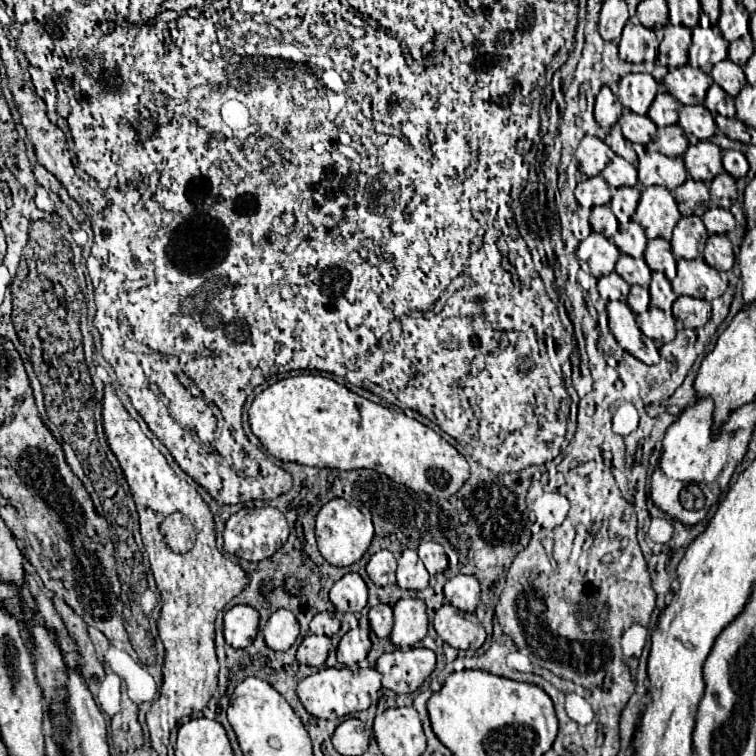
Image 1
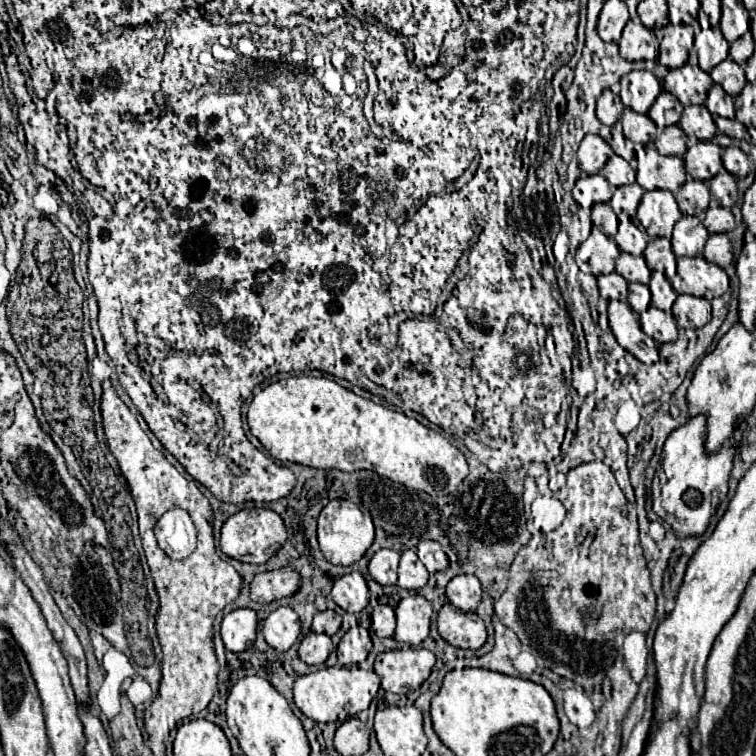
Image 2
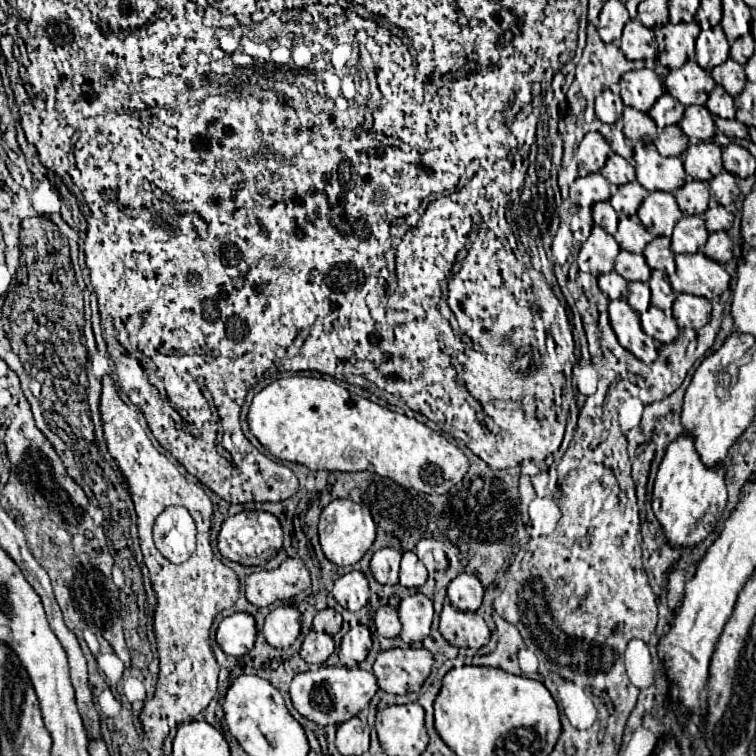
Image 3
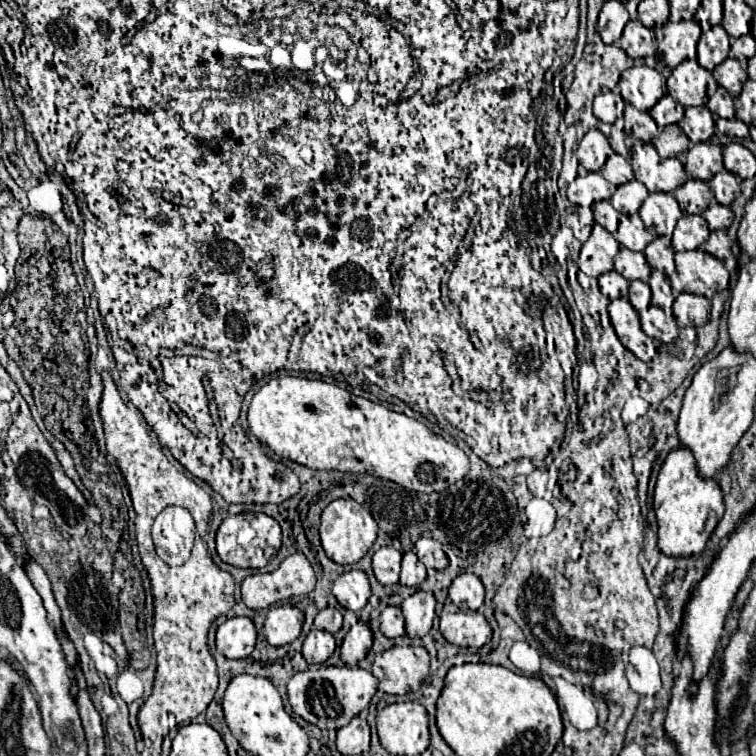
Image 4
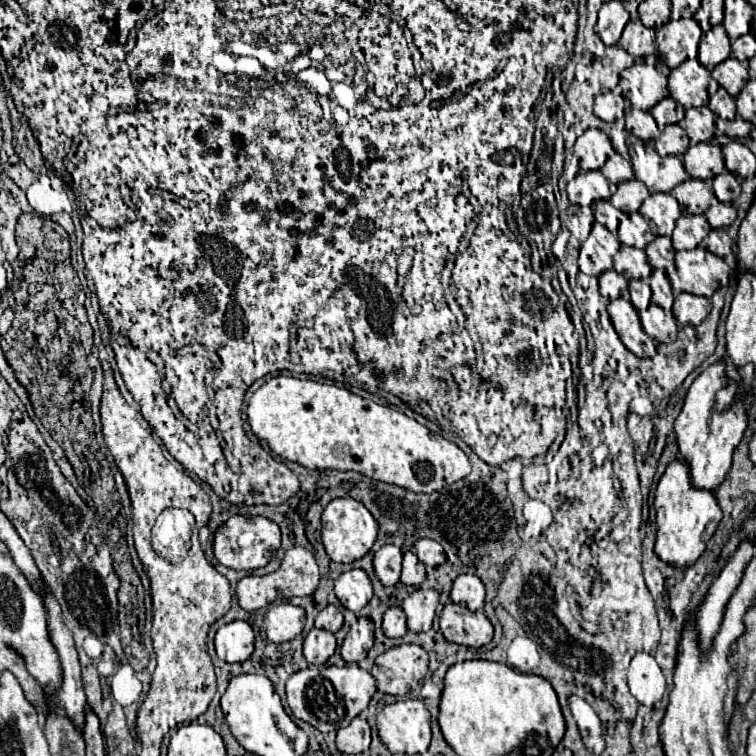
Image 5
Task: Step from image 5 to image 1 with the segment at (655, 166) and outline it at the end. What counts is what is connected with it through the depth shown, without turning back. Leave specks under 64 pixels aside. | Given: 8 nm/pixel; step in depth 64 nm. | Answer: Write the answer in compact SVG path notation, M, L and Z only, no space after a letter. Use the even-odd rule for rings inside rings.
M646 150L638 156L638 180L644 186L664 186L674 190L676 186L684 184L688 172L684 170L682 158L668 158L656 150Z

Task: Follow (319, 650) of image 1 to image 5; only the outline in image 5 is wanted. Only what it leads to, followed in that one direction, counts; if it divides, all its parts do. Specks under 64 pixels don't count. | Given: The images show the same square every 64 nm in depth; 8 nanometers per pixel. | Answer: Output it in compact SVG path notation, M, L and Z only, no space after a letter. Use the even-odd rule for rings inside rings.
M312 628L304 638L304 658L308 664L324 664L336 650L336 638L328 630Z

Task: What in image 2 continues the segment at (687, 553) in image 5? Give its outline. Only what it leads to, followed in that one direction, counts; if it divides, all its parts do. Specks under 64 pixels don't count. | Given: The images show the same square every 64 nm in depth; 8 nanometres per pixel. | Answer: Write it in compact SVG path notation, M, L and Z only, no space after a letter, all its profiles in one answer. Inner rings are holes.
M704 414L690 416L686 420L686 424L674 428L664 442L662 460L660 460L660 464L656 468L656 476L652 480L654 512L662 520L666 520L676 530L676 534L680 534L680 538L686 538L692 534L702 534L706 530L712 514L716 514L718 506L722 504L722 500L728 494L728 476L732 470L736 448L722 446L718 452L708 454L704 448L704 440L706 440L706 416ZM688 488L698 488L704 496L702 504L696 510L690 510L682 502L682 494Z

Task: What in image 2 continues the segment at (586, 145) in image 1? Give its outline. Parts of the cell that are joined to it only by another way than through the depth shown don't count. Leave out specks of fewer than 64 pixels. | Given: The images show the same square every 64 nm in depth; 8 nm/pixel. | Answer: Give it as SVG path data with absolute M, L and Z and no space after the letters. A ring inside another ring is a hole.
M586 134L578 148L578 164L586 174L598 174L608 158L612 156L610 146L596 134Z

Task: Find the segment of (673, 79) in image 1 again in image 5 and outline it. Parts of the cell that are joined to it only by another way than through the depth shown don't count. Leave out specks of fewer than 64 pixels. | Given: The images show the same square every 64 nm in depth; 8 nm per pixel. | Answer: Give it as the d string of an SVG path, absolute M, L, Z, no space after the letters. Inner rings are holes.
M688 60L670 72L668 90L684 108L694 108L708 104L708 98L718 90L718 84L710 76L710 70L698 60Z

